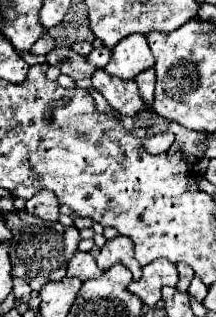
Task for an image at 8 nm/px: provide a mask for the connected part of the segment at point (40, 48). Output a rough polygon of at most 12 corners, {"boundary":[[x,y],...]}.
{"boundary":[[45,36],[37,40],[29,52],[49,54],[55,48],[53,40]]}

